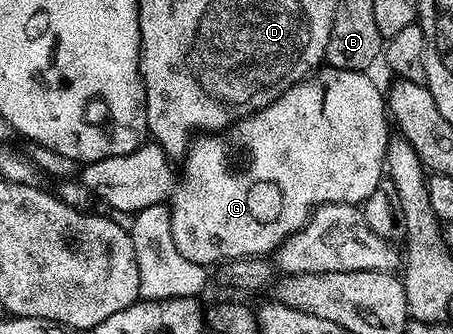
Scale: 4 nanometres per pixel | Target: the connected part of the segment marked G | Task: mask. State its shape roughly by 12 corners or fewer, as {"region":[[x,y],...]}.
{"region":[[328,66],[198,135],[90,161],[96,199],[168,202],[179,254],[268,257],[360,205],[391,139],[372,75]]}

